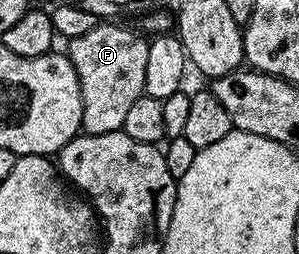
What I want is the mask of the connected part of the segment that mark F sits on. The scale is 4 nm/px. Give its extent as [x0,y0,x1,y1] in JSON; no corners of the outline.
[65,21,149,135]

